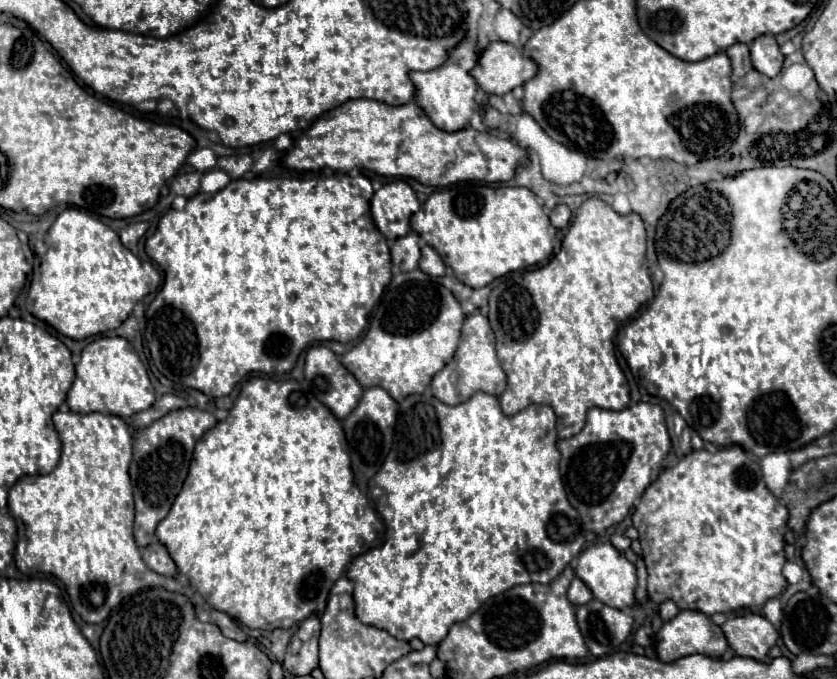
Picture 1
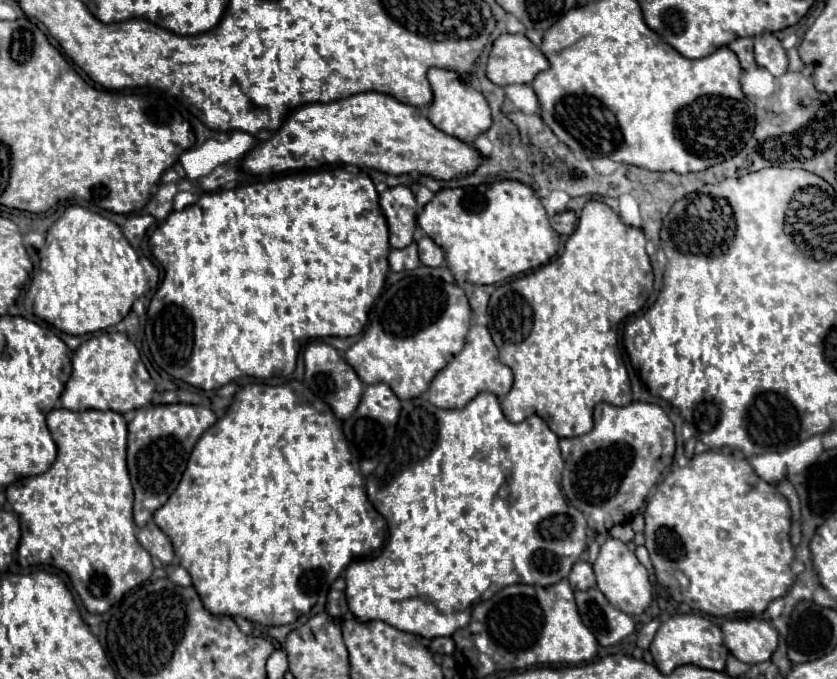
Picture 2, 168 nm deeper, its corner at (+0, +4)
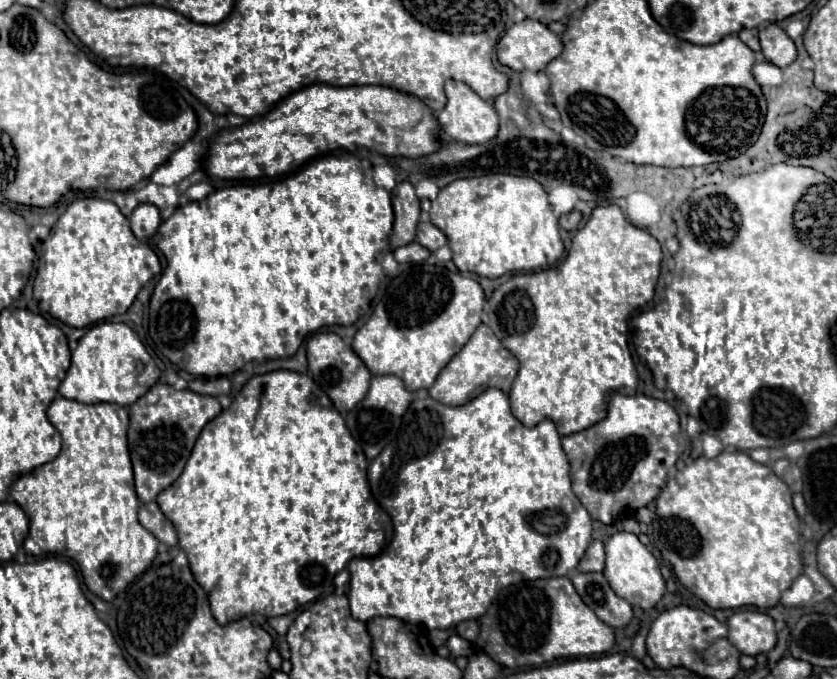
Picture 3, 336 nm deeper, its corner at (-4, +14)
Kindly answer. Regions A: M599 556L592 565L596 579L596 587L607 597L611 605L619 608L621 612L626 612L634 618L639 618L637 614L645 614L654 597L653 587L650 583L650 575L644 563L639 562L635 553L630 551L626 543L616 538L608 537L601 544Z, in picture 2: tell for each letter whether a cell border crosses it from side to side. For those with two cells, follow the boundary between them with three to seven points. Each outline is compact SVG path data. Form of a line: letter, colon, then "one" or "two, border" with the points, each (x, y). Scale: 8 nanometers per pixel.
A: one

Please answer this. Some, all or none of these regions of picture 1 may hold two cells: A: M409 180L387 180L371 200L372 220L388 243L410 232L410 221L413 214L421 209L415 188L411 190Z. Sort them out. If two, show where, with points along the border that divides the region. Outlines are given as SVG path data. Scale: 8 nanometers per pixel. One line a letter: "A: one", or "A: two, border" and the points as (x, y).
A: one

